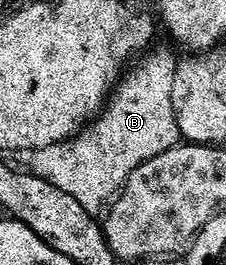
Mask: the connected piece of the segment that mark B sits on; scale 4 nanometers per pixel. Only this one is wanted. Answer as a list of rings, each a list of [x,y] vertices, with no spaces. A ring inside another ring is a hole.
[[[131,69],[129,71],[133,77],[127,72],[122,76],[96,120],[86,125],[76,137],[60,141],[51,147],[32,150],[31,153],[31,158],[33,157],[31,173],[59,187],[77,199],[84,208],[86,205],[97,205],[97,201],[105,197],[105,169],[97,169],[97,165],[125,165],[125,169],[132,169],[135,172],[133,165],[140,167],[144,161],[155,159],[155,155],[163,155],[163,151],[173,148],[179,141],[177,120],[173,110],[175,73],[169,73],[169,77],[137,77],[137,73]],[[121,145],[137,145],[137,149],[121,149]]]

